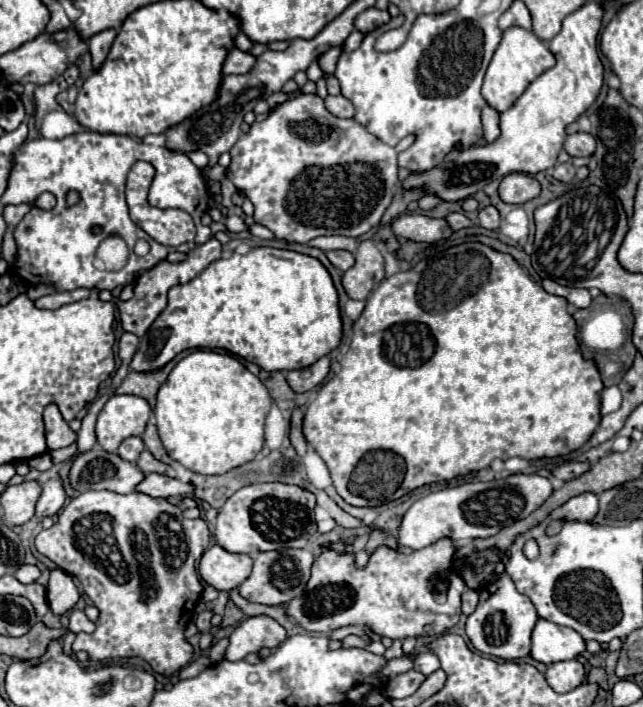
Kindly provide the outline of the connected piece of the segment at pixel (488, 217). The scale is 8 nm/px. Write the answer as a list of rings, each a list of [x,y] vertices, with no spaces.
[[[492,205],[484,207],[484,209],[478,213],[478,219],[480,219],[480,225],[482,225],[484,229],[496,231],[498,225],[500,225],[500,215],[498,215],[496,207],[492,207]]]

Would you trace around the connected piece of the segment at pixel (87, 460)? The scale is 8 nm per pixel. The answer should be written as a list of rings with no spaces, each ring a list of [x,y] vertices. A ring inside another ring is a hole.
[[[92,447],[80,453],[72,467],[68,481],[76,493],[106,489],[114,493],[132,493],[144,479],[144,473],[134,463],[126,463],[116,453],[106,453],[100,447]]]

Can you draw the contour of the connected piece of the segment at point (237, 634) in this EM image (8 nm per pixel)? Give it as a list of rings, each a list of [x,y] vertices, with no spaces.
[[[246,617],[230,635],[230,645],[226,649],[228,661],[240,661],[248,653],[260,649],[276,649],[286,639],[286,629],[270,617]]]

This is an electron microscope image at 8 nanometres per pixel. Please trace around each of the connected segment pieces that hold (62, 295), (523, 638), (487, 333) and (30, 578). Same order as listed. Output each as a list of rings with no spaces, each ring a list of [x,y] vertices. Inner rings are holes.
[[[60,291],[60,293],[44,295],[44,297],[36,299],[34,305],[36,305],[38,309],[58,309],[58,307],[62,307],[62,305],[66,305],[66,303],[72,303],[72,301],[78,301],[78,299],[82,299],[82,297],[86,297],[84,291],[76,291],[76,293]]]
[[[502,571],[492,583],[484,585],[480,591],[480,603],[466,621],[466,635],[472,641],[474,649],[486,655],[500,657],[504,661],[520,661],[530,655],[530,635],[538,623],[538,613],[532,601],[518,593],[510,575]]]
[[[464,243],[448,247],[432,259],[416,263],[406,273],[386,277],[368,297],[360,319],[352,327],[354,337],[348,353],[340,359],[340,373],[322,385],[314,403],[308,405],[304,415],[304,437],[312,449],[328,465],[332,483],[338,495],[354,507],[378,507],[388,501],[400,499],[416,487],[450,481],[458,475],[482,471],[494,459],[522,457],[526,461],[544,457],[564,457],[580,449],[600,423],[600,393],[604,389],[600,373],[592,361],[584,361],[576,343],[576,323],[568,313],[568,303],[562,297],[546,293],[526,271],[504,253],[498,253],[480,243]]]
[[[22,565],[18,571],[16,571],[16,579],[24,585],[28,583],[36,583],[40,579],[40,569],[36,565]]]

